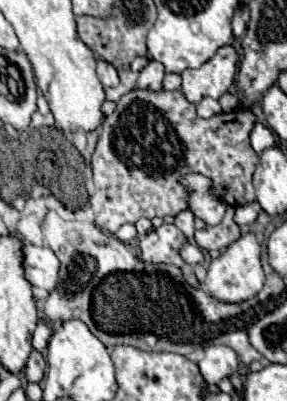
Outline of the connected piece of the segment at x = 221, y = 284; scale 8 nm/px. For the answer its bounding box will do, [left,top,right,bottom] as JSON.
[203,232,265,302]

